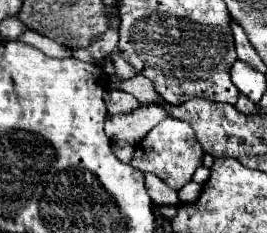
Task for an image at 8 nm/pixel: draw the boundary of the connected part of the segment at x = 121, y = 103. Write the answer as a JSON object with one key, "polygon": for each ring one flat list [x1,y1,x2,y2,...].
{"polygon":[[108,89,108,93,104,93,104,97,106,97,104,101,106,101,110,115,132,113,138,107,138,101,130,93,124,93,120,89]]}

